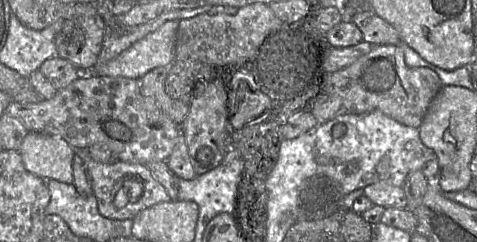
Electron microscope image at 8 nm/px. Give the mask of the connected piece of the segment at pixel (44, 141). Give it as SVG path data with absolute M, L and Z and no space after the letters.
M28 131L18 151L32 174L45 181L73 184L75 149L62 138Z

